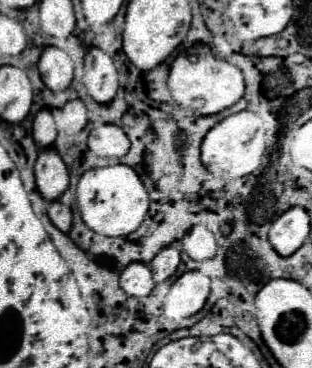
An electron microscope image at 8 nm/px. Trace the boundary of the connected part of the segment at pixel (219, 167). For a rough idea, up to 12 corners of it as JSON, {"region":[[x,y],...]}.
{"region":[[250,110],[206,132],[202,162],[232,180],[254,172],[266,150]]}

